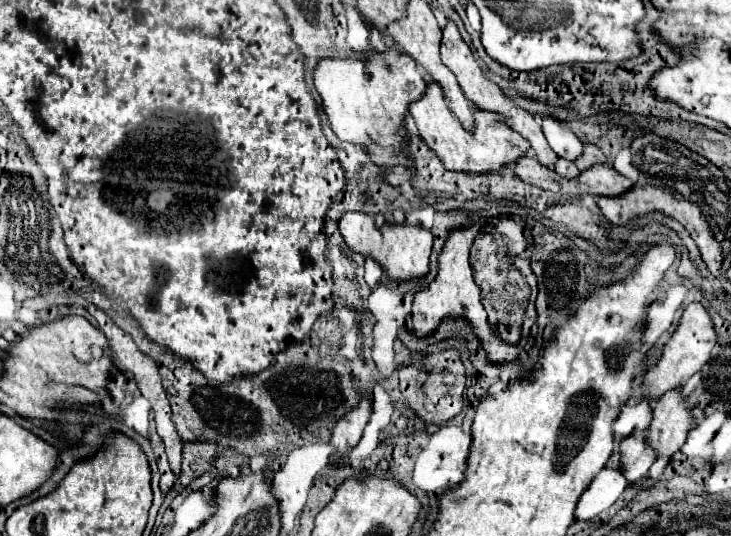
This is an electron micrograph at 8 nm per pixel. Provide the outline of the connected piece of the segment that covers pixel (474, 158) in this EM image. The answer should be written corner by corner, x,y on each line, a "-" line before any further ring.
430,82
426,86
424,96
410,104
410,114
416,120
420,136
436,152
436,156
440,156
440,160
448,170
466,170
476,174
496,172
500,166
516,162
520,156
530,154
530,144
518,132
514,132
500,114
472,106
474,130
470,132
460,124
448,102
450,100
446,98
442,86
438,82

